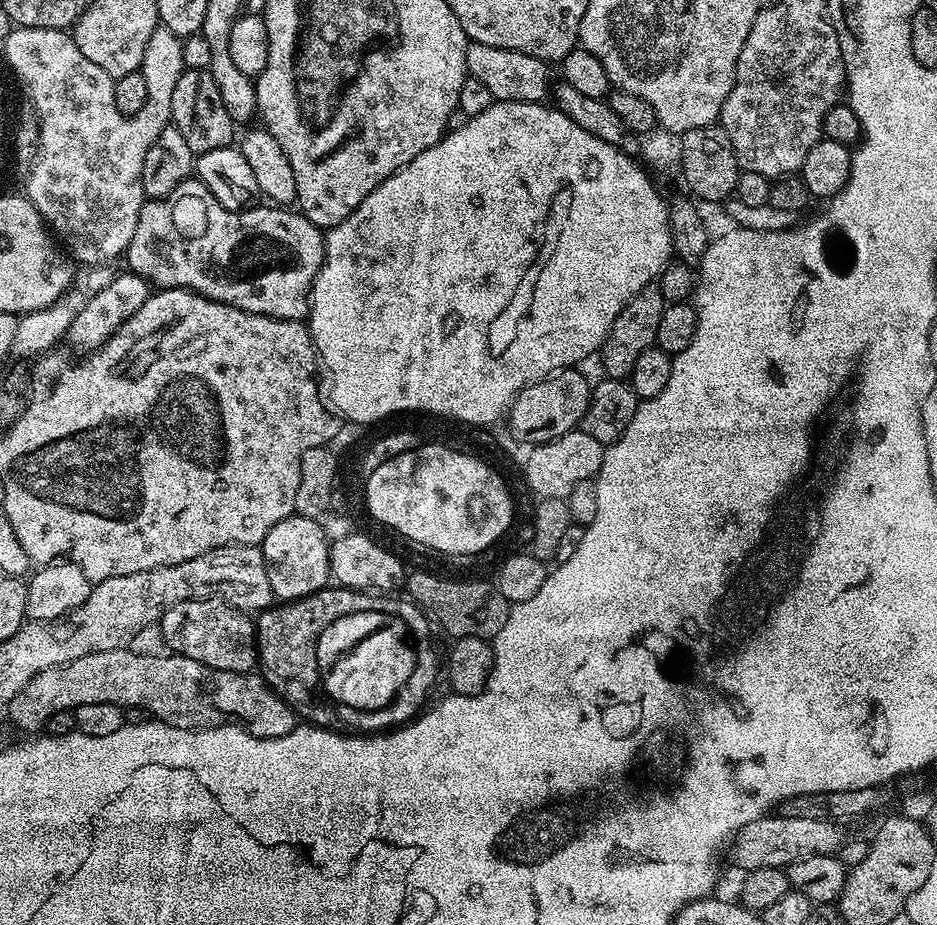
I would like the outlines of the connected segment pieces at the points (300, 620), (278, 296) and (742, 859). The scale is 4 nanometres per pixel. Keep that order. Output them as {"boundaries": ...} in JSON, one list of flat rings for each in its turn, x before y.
{"boundaries":[[[325,586,317,591,320,596,316,593,306,594,297,600,273,603,272,607,255,617,256,659,259,675,264,677,273,692,278,693,296,711,301,721,318,728,332,728,337,723,337,713,332,713,316,697,316,691,319,693,322,688,316,653,322,630,338,622,338,618,346,618,355,612,381,612,401,620,404,612,400,612,400,608,404,608,404,604,396,604,399,595,377,594,372,590]],[[195,178,183,180,178,186,174,186,174,190,170,190,170,194,166,194,166,198,145,199,142,210,138,214,138,226,134,226,134,238,130,238,130,246,126,253,127,271,138,274,149,284,160,290,189,288,191,292,210,298,214,302,222,302,226,306,236,306,238,310,246,310,250,314,262,314,263,316,273,316,283,320,303,321,308,314,308,299,312,293,312,283,324,261,325,233,312,225,299,211,289,210,284,206,260,207,244,208,241,212,226,210,226,206,222,206,222,202,218,202,218,198,214,198,214,194,210,194,210,190,201,180]],[[766,814,748,823,733,839,732,858,738,867,744,868,743,871,787,868,794,861,814,854,833,855,846,842,846,835,837,821,776,815]]]}

